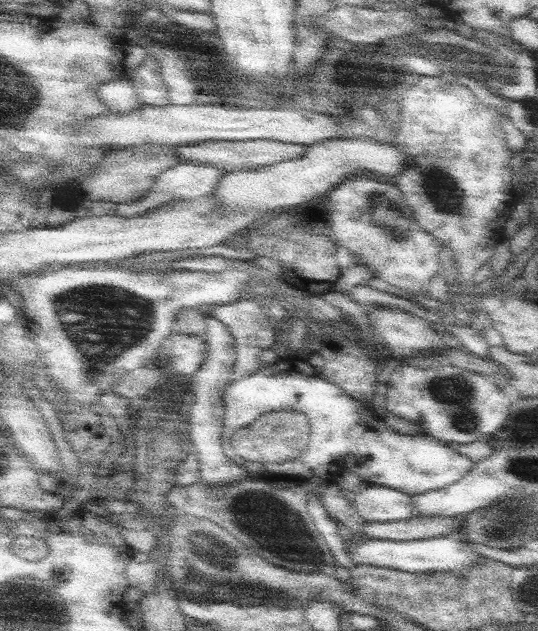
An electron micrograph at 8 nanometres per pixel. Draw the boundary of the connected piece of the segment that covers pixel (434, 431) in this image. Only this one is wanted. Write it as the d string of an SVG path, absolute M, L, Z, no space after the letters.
M402 363L390 374L387 384L386 410L421 425L430 436L448 445L450 443L468 444L480 440L482 436L494 434L502 428L508 418L508 406L512 404L497 379L493 376L482 376L469 370L459 369L454 364L443 363L436 369L422 369L412 364Z

